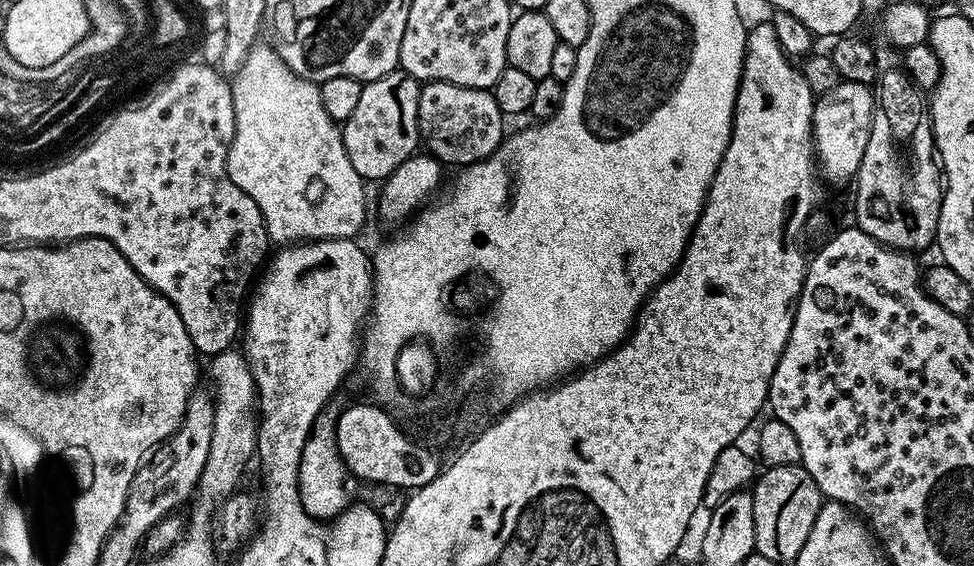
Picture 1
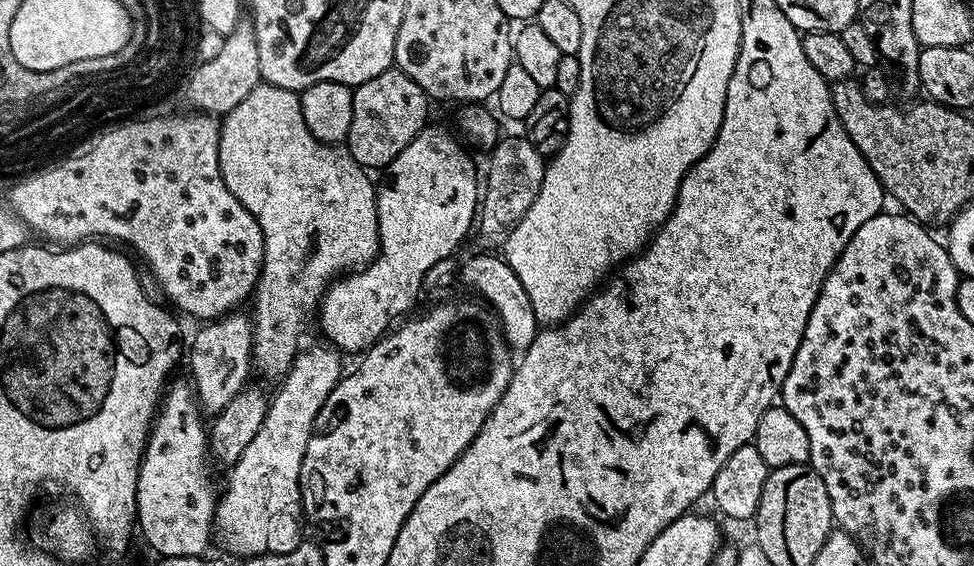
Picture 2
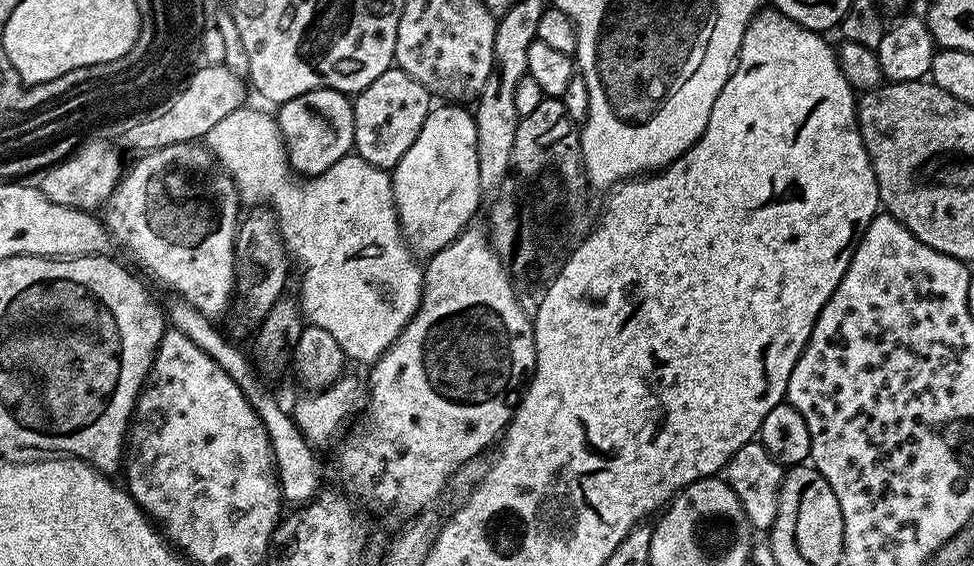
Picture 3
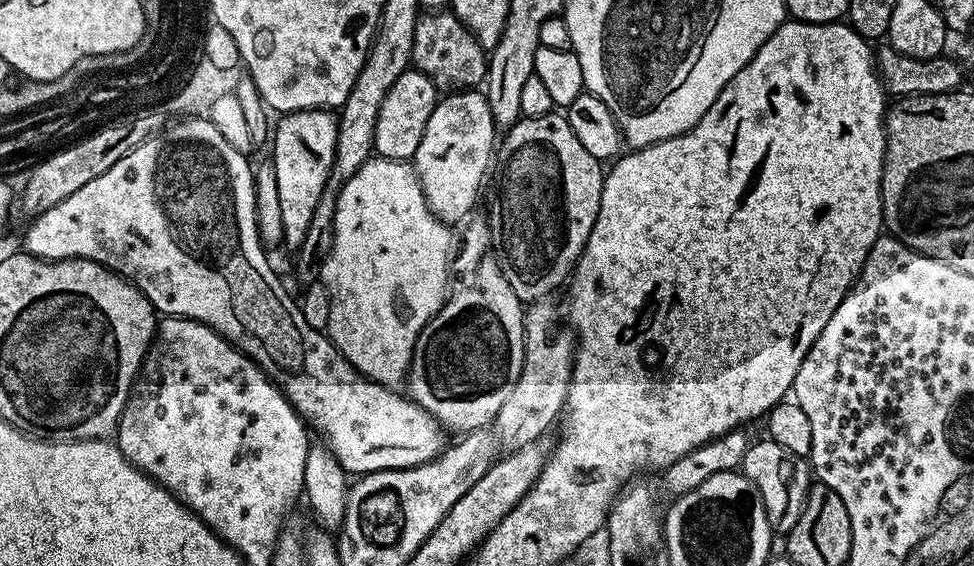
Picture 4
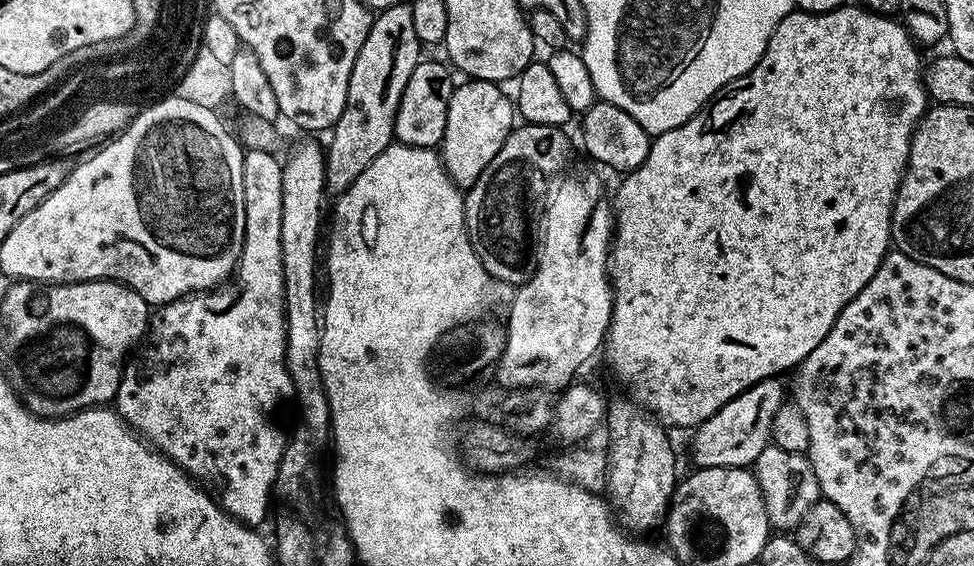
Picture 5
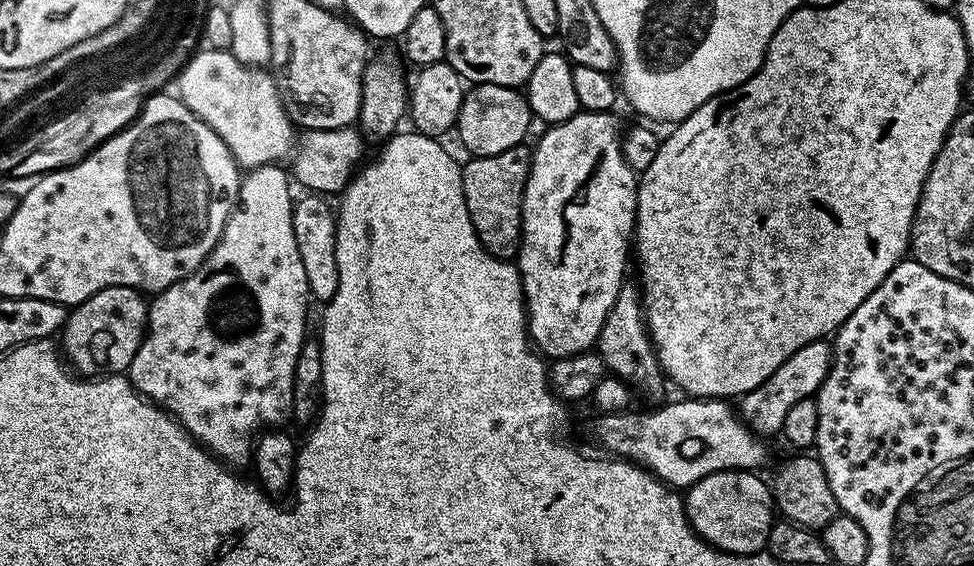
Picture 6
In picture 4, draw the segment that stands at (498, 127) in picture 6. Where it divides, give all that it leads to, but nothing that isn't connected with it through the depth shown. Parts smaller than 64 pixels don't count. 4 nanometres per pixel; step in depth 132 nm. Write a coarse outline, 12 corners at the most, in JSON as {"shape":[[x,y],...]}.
{"shape":[[487,95],[437,99],[414,157],[428,209],[449,226],[489,175]]}

